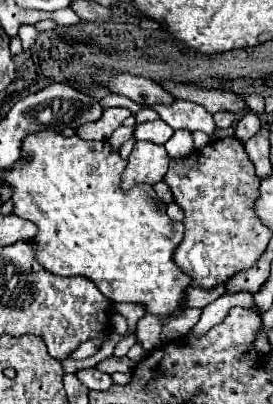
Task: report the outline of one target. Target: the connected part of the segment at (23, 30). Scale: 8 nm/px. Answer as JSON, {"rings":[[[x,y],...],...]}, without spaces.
{"rings":[[[21,24],[19,28],[19,38],[23,40],[23,48],[29,50],[37,38],[37,30],[31,26],[31,24]]]}

